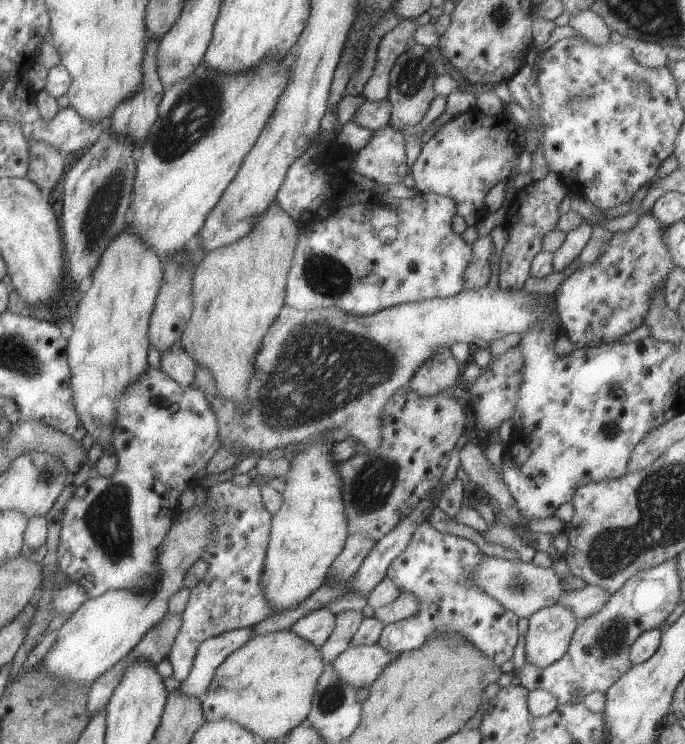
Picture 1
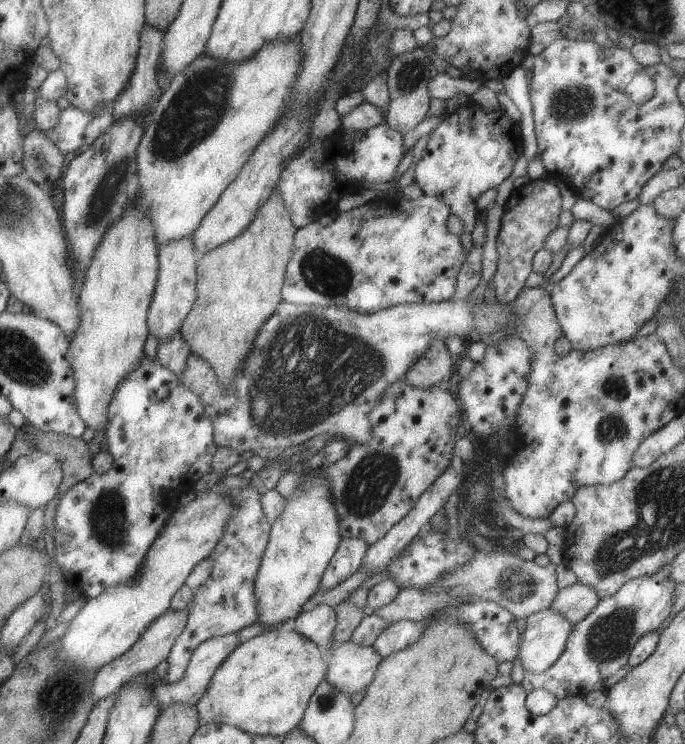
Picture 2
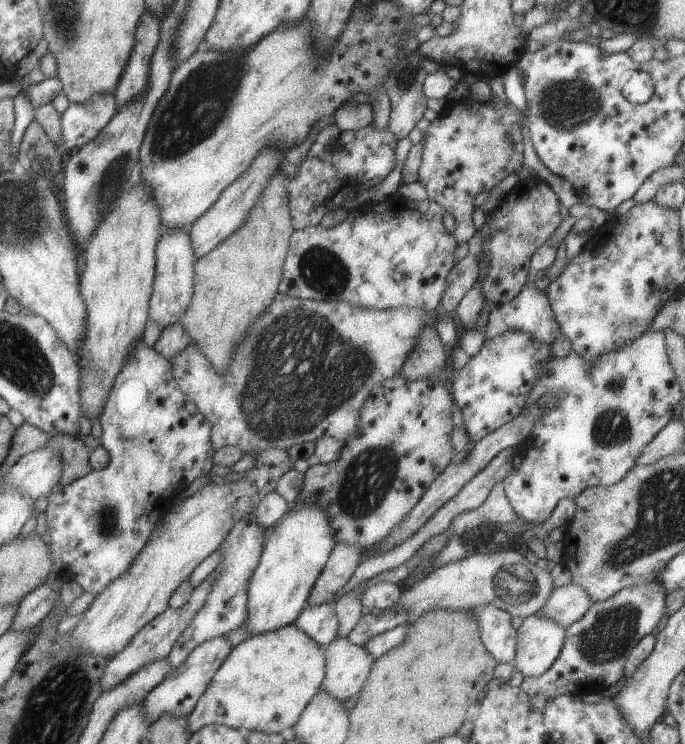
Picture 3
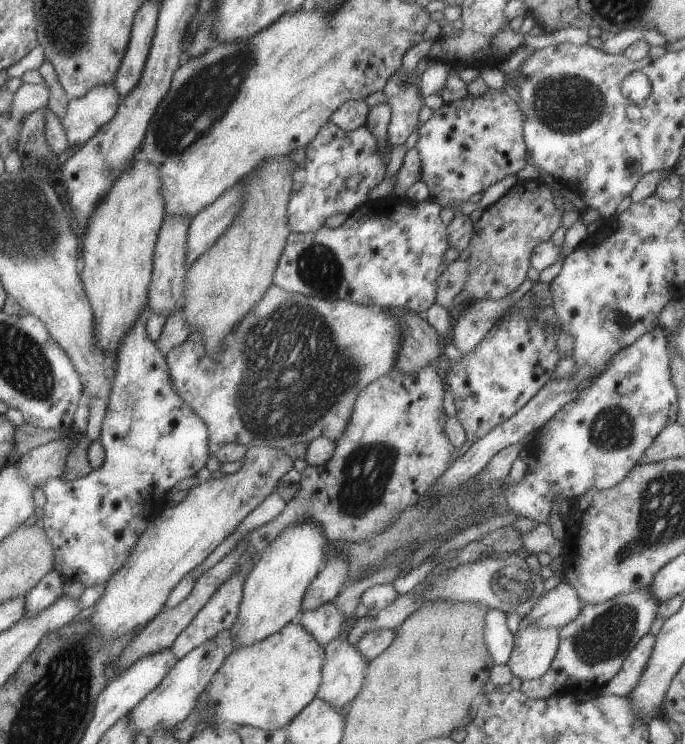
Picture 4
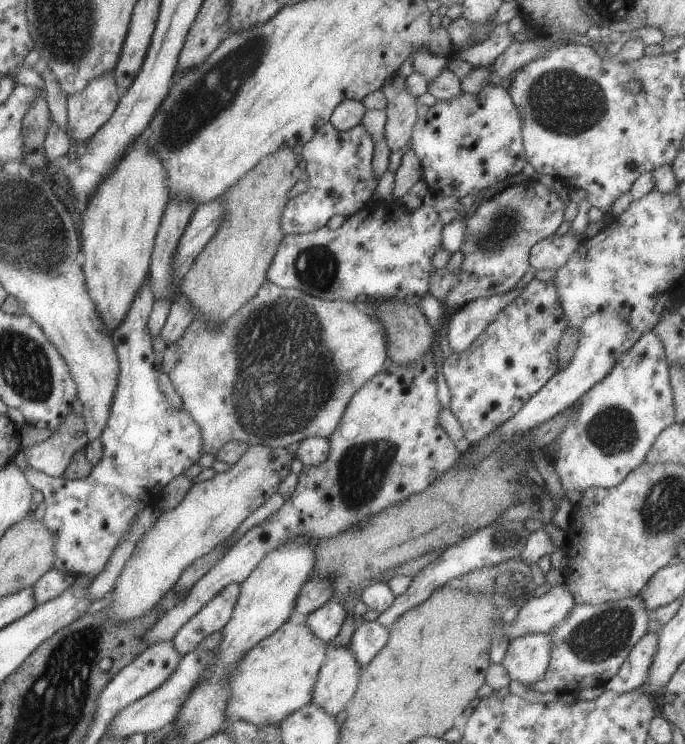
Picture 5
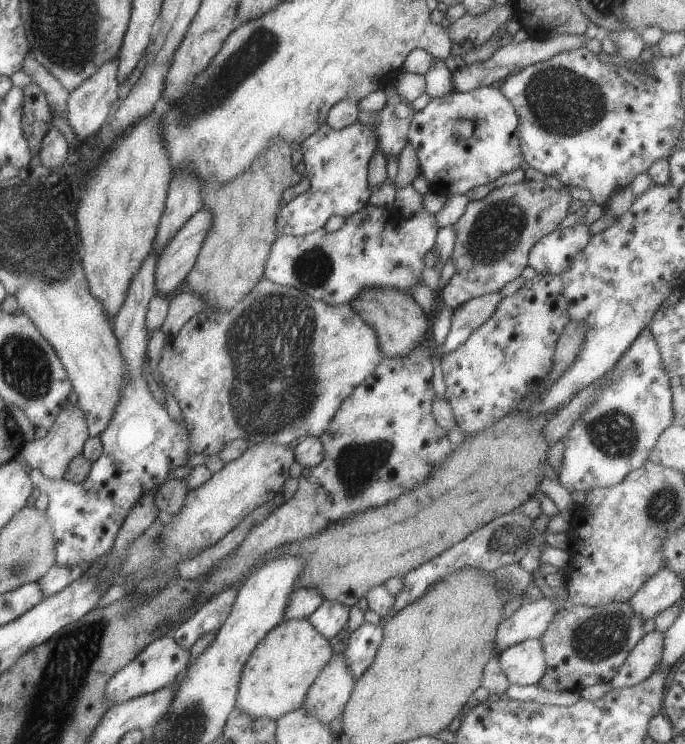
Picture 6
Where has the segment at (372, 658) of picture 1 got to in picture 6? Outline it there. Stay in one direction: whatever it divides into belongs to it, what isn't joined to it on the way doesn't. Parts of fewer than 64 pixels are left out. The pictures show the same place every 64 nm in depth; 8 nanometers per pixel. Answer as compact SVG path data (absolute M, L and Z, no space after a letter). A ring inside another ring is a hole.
M342 653L332 654L306 693L303 707L324 724L341 715L354 688L354 677Z

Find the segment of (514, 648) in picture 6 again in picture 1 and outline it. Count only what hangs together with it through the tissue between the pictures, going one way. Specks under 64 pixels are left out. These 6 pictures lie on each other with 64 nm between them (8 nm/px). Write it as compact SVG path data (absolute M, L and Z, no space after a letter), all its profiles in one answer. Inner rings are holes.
M557 603L547 608L537 610L528 617L528 620L529 626L523 636L525 661L532 663L538 668L546 668L565 654L569 647L571 634L573 634L573 630L575 630L579 621L575 620L572 610L563 608L563 606Z

